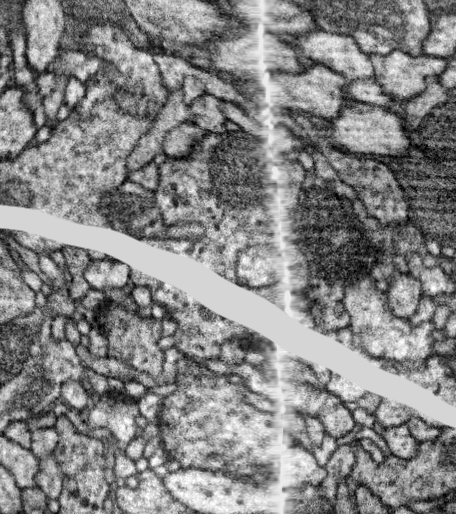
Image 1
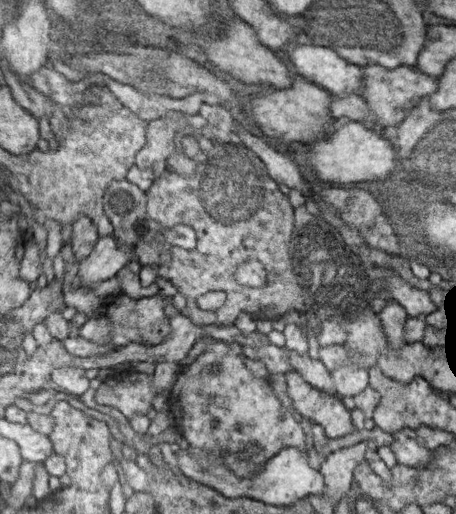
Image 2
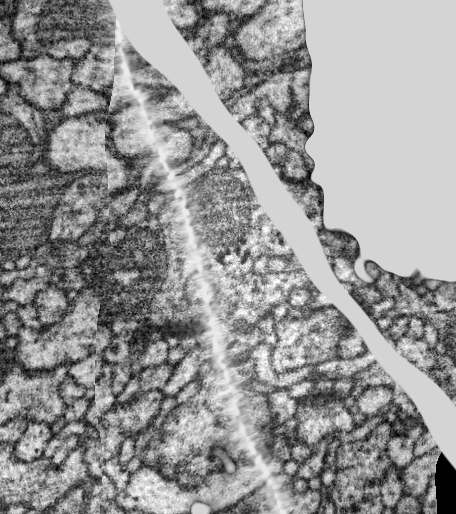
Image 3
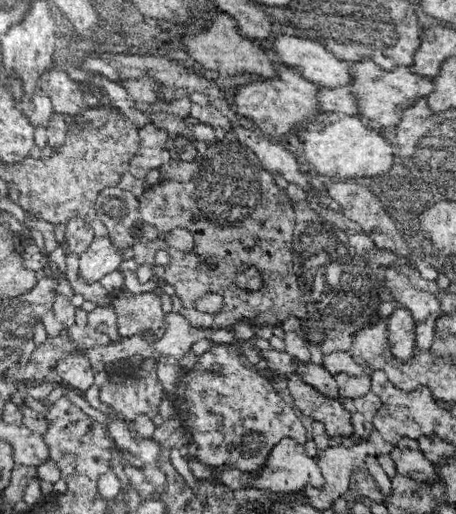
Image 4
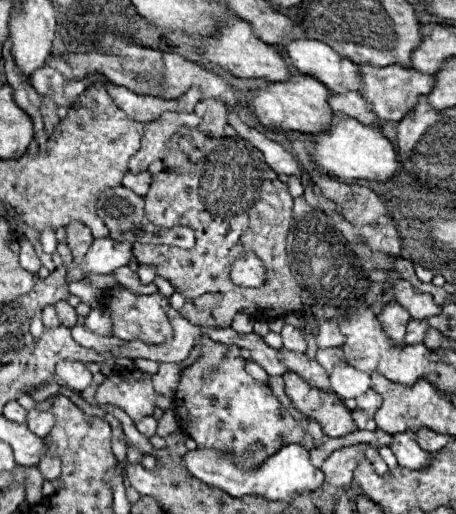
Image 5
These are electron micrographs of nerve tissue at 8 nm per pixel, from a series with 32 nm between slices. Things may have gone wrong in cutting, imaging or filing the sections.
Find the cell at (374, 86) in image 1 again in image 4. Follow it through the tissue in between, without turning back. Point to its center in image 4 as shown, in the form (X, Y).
(332, 100)

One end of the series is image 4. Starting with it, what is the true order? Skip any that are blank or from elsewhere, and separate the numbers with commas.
4, 2, 5, 3, 1

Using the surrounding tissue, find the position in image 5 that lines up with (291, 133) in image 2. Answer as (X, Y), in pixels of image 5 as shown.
(288, 122)

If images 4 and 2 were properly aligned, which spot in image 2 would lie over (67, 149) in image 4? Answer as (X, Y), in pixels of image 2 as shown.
(73, 143)

